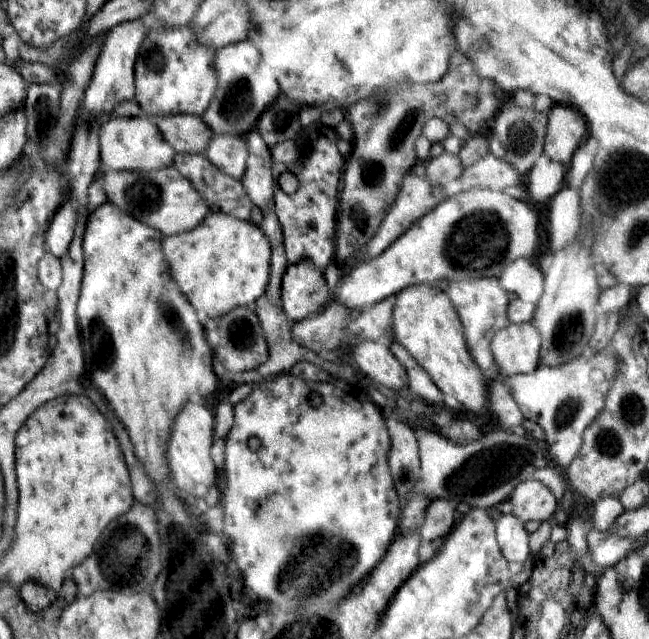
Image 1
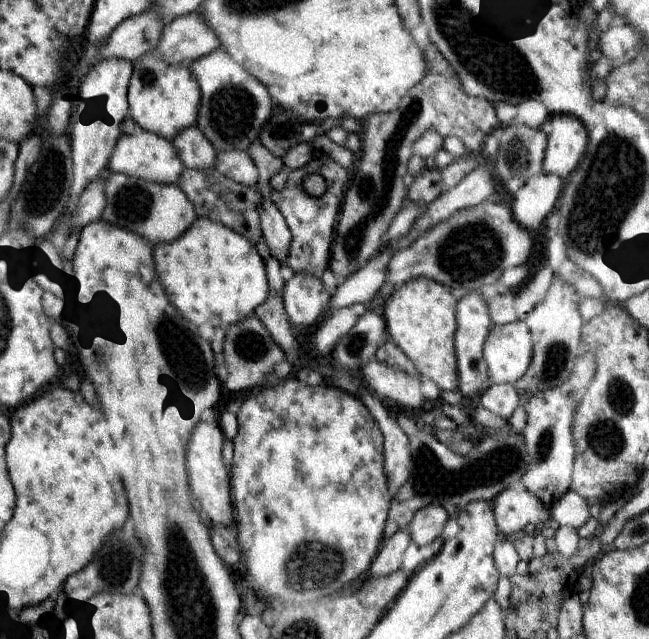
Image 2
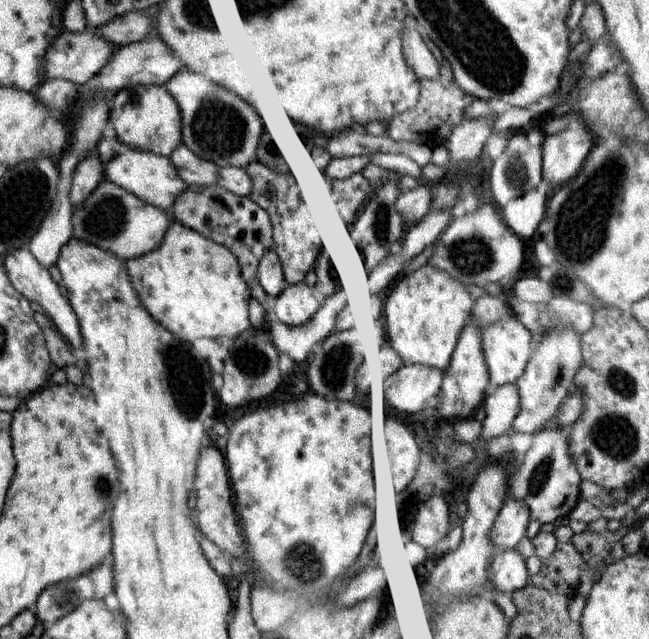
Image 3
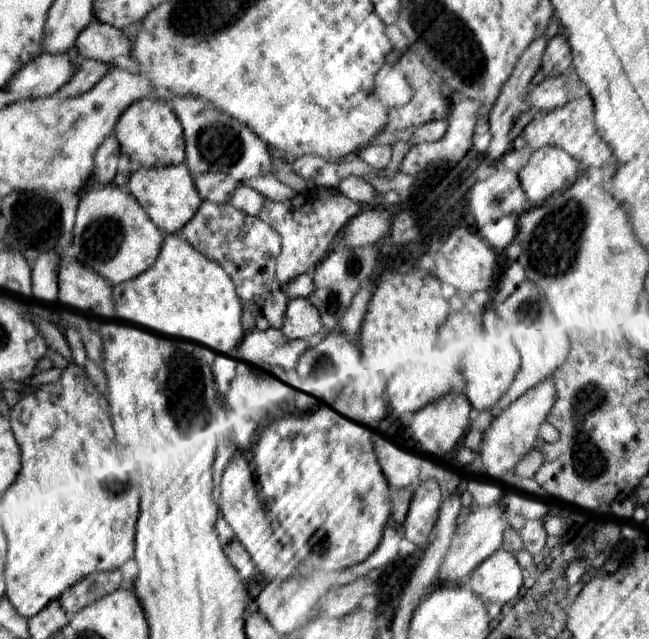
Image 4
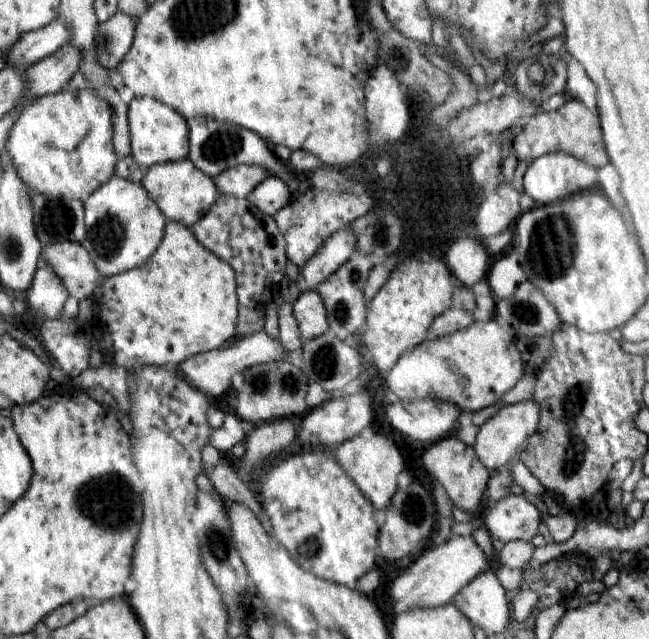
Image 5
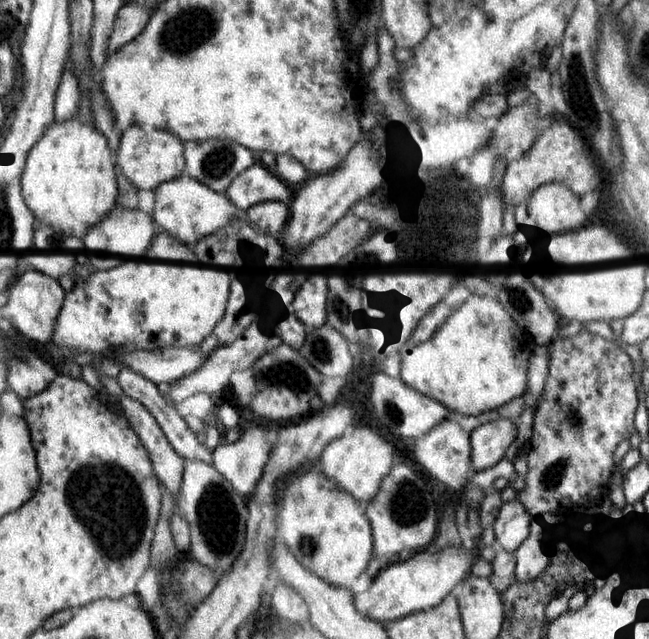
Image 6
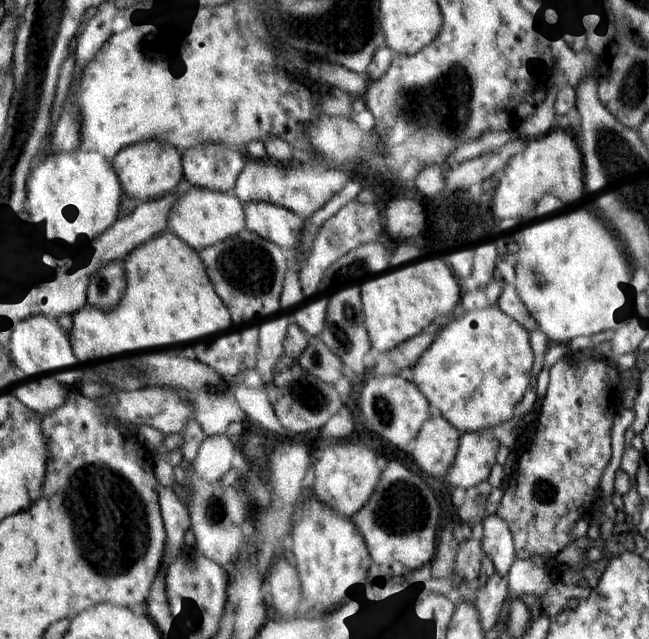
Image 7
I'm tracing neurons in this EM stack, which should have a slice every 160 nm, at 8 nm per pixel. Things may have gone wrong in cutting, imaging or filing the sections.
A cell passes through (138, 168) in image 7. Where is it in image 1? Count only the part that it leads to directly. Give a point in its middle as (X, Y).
(175, 74)

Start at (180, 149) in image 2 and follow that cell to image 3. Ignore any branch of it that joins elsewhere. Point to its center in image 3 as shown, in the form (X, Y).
(195, 170)

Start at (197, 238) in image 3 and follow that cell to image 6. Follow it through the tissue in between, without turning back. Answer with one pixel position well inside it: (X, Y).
(173, 291)

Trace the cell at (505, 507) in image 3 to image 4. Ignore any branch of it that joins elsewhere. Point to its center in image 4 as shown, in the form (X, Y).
(482, 535)

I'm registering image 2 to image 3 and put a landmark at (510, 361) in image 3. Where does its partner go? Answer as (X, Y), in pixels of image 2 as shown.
(500, 364)

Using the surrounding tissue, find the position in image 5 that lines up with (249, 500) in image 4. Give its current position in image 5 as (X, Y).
(241, 507)

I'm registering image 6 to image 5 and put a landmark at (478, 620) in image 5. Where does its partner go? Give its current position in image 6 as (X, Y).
(478, 613)

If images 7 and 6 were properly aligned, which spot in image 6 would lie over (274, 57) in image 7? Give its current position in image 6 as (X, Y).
(273, 60)

